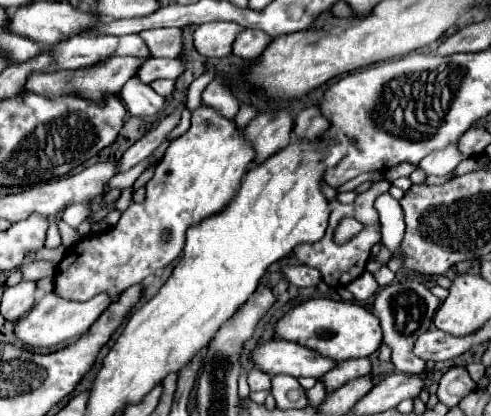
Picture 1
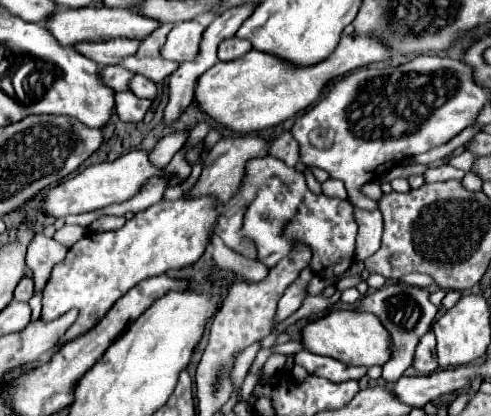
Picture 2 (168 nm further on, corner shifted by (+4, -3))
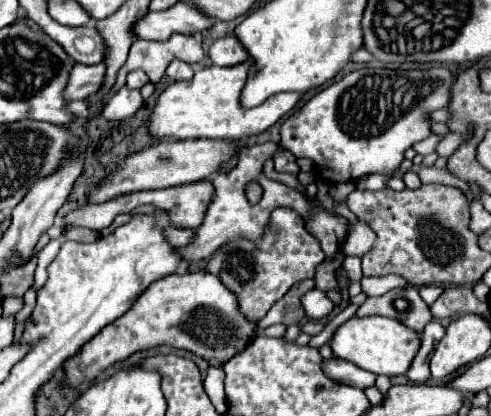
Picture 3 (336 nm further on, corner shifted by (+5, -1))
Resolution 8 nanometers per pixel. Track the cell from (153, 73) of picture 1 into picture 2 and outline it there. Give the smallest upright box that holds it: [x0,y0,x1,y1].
[100,65,134,93]

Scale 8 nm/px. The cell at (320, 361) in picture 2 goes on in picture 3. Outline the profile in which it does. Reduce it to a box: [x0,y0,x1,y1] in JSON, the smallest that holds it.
[323,357,377,389]

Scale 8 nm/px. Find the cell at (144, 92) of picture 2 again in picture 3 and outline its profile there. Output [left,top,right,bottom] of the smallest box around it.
[127,71,149,89]

